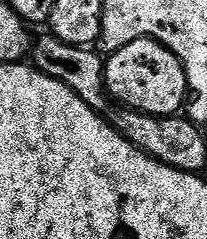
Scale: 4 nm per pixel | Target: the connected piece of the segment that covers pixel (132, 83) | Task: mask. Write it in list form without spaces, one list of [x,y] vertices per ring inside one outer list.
[[[156,40],[129,42],[129,46],[110,53],[105,60],[105,71],[108,93],[120,105],[135,108],[150,116],[176,115],[189,96],[182,62]]]

